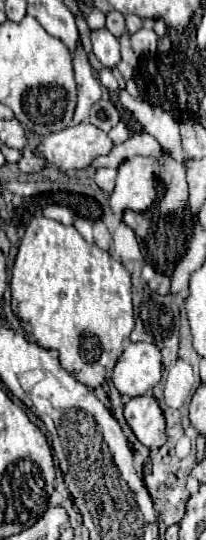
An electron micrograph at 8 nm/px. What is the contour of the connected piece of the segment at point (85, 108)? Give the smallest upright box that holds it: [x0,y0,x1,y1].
[73,41,101,123]

